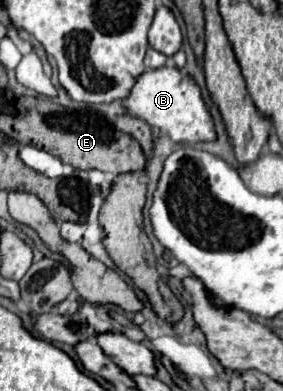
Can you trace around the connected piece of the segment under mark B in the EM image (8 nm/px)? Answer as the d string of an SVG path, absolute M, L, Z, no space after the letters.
M177 66L147 70L141 74L141 80L137 80L125 102L133 116L145 120L151 128L163 130L173 142L197 144L217 140L213 118L207 104L203 102L201 88L193 76L185 76Z

